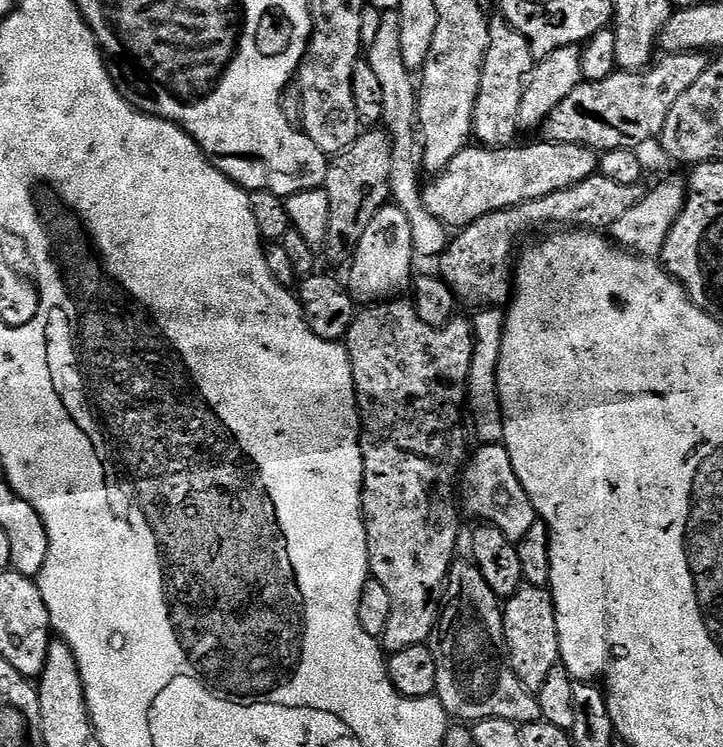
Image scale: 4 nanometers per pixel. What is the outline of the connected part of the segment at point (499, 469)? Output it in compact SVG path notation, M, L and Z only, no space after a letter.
M503 443L480 444L477 452L467 457L462 469L462 479L458 484L458 500L463 511L477 516L477 521L498 526L506 538L519 542L534 526L537 520L536 511L522 486L518 482L518 474L514 474L514 466L510 466L510 454Z

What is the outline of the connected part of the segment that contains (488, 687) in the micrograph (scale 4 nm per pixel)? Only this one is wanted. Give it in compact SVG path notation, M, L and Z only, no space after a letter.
M468 558L452 561L448 576L442 585L442 603L438 627L433 631L430 647L436 663L436 699L442 702L449 717L460 722L477 722L486 719L504 719L517 726L533 724L541 719L540 701L518 682L514 670L506 663L504 646L504 610L502 601L486 586L476 565Z

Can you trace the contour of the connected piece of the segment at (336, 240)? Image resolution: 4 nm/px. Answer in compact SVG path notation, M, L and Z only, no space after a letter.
M364 130L346 151L328 165L323 190L330 198L330 230L322 249L332 264L347 265L356 252L362 234L366 234L374 214L389 203L391 138L384 130Z

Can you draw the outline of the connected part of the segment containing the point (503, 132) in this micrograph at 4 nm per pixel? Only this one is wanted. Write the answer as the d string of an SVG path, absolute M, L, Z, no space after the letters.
M496 14L488 21L490 42L482 62L482 82L478 86L478 98L474 102L472 135L485 148L506 148L513 143L516 132L521 131L518 110L522 106L522 94L534 74L538 57L530 50L530 42L514 30L503 16Z

